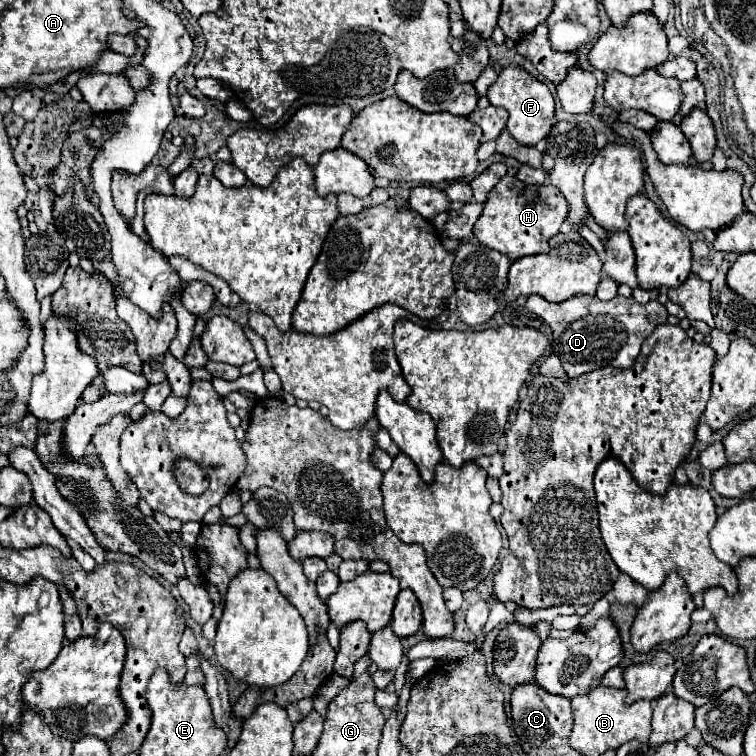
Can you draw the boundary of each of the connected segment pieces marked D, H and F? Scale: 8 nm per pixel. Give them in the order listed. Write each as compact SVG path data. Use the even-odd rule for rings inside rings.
M578 294L560 304L546 302L542 296L528 296L526 308L540 316L552 328L552 352L560 358L566 374L576 378L584 372L602 368L602 366L618 366L630 368L636 360L640 346L648 334L658 324L664 324L668 318L668 310L660 302L638 304L634 298L616 296L612 300L600 300L596 296Z
M502 176L498 180L498 184L492 188L492 192L488 194L488 200L484 202L484 212L482 216L476 220L474 224L474 236L488 248L498 250L508 254L508 258L518 260L522 256L530 256L530 254L542 254L548 252L548 240L560 232L562 222L568 216L568 202L564 202L564 194L560 194L560 190L556 190L556 186L550 184L534 184L528 186L524 182L520 182L516 176Z
M510 64L500 74L498 80L488 88L488 100L494 106L502 106L508 110L508 132L516 138L518 144L534 146L538 140L546 138L552 122L554 122L554 98L548 90L548 86L540 80L536 80L532 74L528 74L522 66Z

